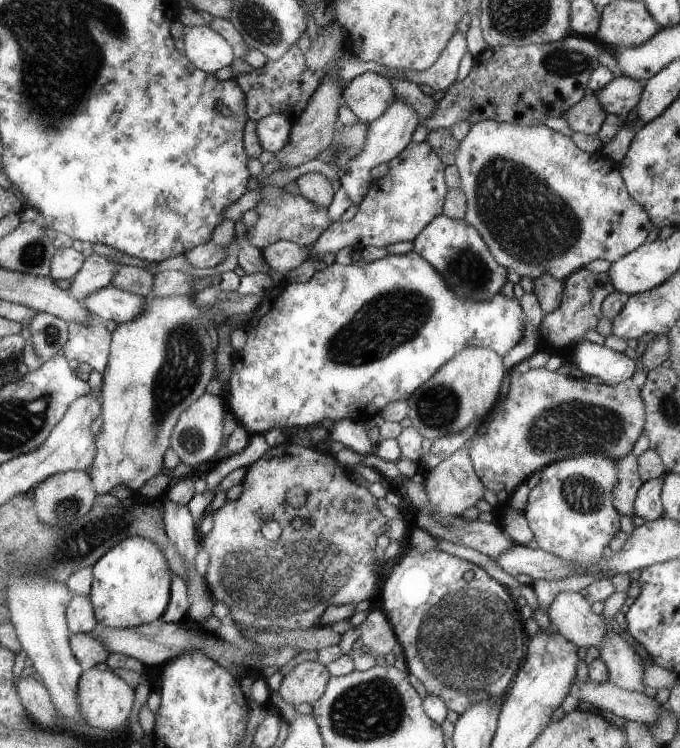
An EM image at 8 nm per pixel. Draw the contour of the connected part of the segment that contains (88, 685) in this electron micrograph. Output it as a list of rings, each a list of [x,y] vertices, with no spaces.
[[[92,667],[84,670],[78,682],[78,704],[86,724],[93,728],[108,730],[108,732],[116,730],[128,720],[132,702],[134,702],[134,690],[128,686],[125,679],[114,674],[110,668],[100,670],[98,667]]]

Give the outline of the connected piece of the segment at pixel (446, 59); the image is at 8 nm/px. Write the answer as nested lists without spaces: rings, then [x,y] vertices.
[[[458,30],[441,57],[429,69],[407,73],[409,80],[417,85],[428,84],[435,91],[446,90],[458,78],[460,60],[468,53],[466,45],[466,32]]]

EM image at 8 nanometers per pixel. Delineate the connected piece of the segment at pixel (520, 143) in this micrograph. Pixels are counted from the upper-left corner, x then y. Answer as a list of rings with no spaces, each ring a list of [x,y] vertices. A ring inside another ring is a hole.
[[[491,120],[477,122],[472,125],[470,132],[466,134],[466,138],[460,141],[460,146],[456,153],[454,165],[459,170],[461,178],[461,189],[465,191],[465,197],[468,199],[468,212],[465,214],[466,222],[477,227],[482,238],[489,245],[490,254],[494,255],[503,267],[514,270],[521,278],[530,278],[534,281],[540,278],[542,274],[550,274],[558,280],[565,280],[577,270],[584,269],[585,266],[596,260],[608,260],[608,262],[618,261],[620,258],[630,254],[632,250],[638,249],[638,246],[644,244],[648,232],[650,232],[649,213],[641,204],[639,204],[629,193],[626,188],[624,177],[617,164],[606,158],[601,151],[592,154],[580,150],[574,144],[574,141],[564,134],[553,131],[544,123],[536,126],[516,126],[513,124],[499,123]]]

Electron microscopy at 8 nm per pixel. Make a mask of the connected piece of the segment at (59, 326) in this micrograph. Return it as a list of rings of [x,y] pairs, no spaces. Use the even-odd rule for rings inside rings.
[[[38,312],[30,322],[32,344],[42,362],[64,355],[64,348],[69,337],[68,321],[50,313]]]

